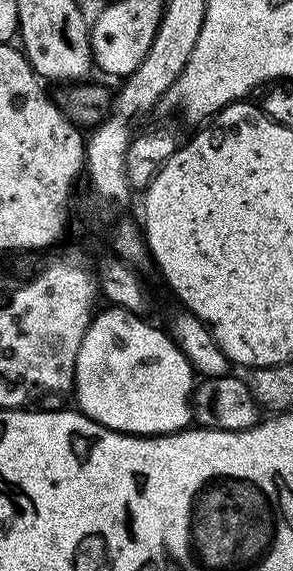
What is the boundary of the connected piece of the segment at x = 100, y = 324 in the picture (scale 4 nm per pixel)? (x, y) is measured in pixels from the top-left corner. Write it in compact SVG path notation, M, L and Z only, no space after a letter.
M116 307L102 308L94 316L83 335L83 343L79 347L75 363L73 384L75 394L77 393L76 404L85 416L117 433L128 433L134 437L179 433L191 425L195 374L191 363L168 332L164 328L156 329L155 326L148 325L145 320L144 316Z

